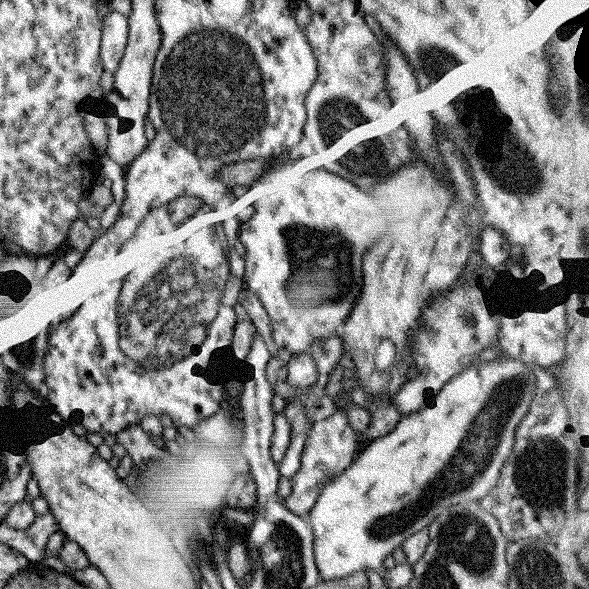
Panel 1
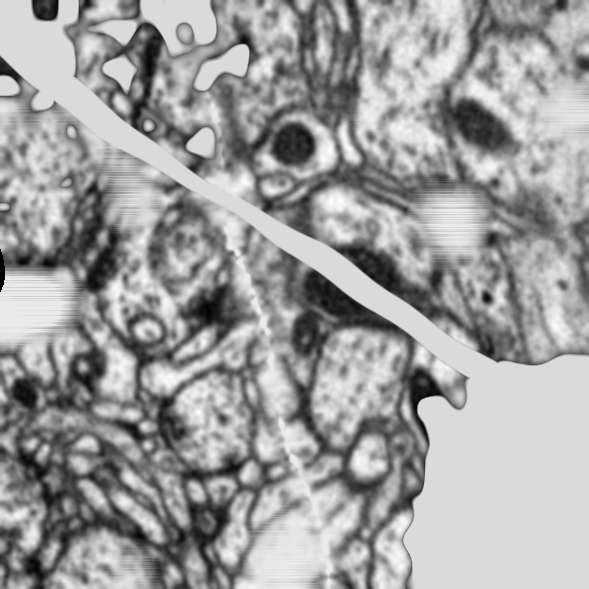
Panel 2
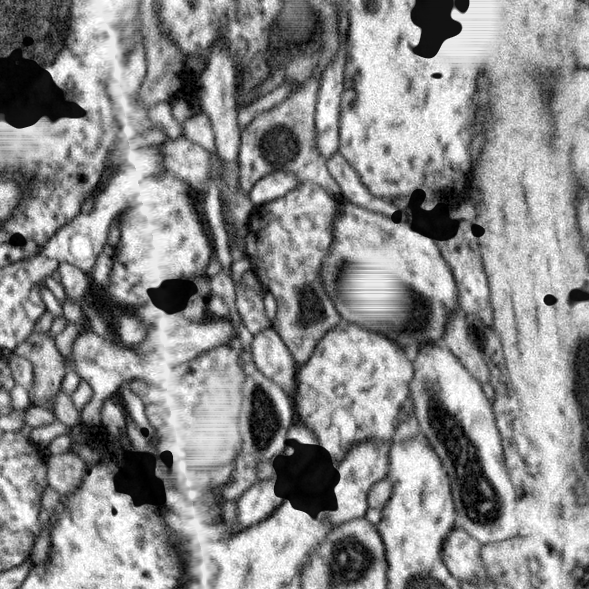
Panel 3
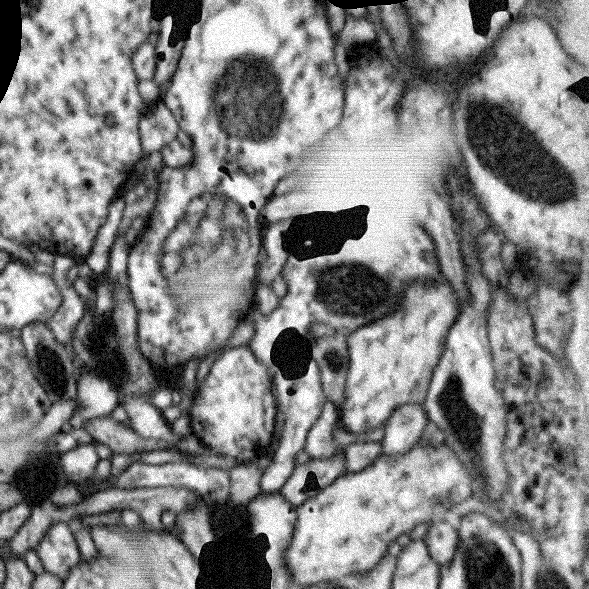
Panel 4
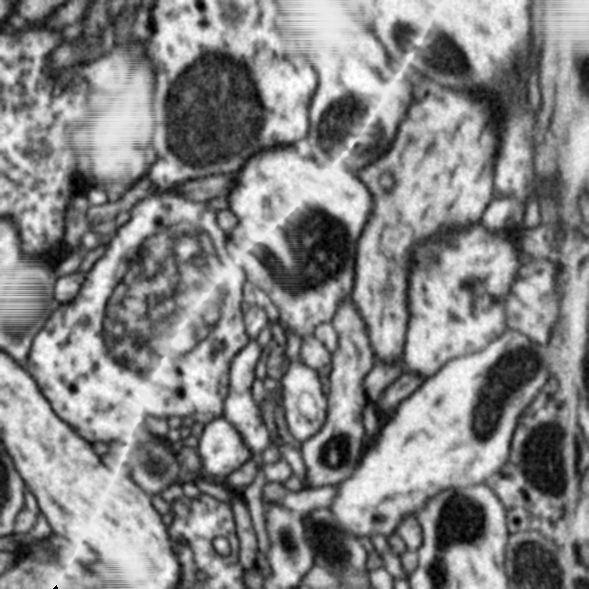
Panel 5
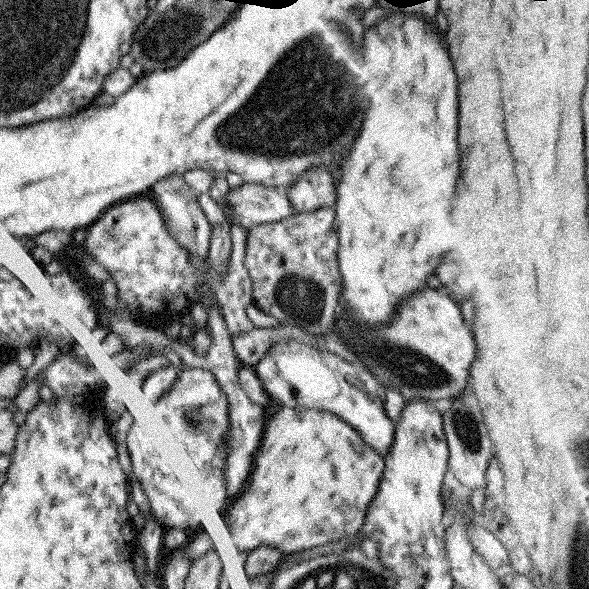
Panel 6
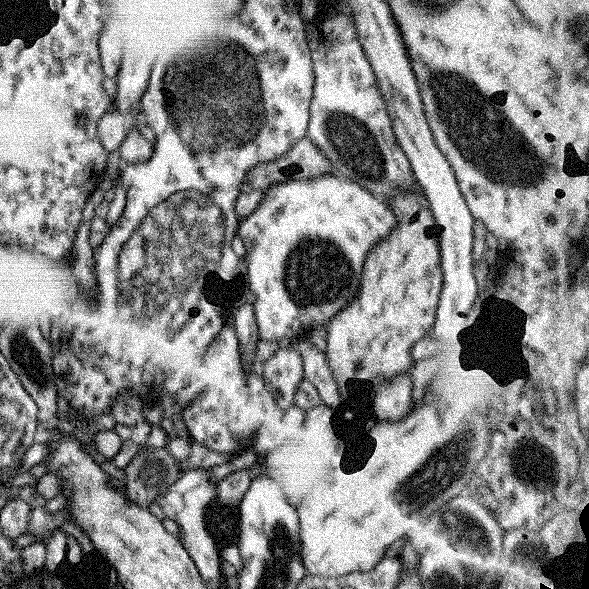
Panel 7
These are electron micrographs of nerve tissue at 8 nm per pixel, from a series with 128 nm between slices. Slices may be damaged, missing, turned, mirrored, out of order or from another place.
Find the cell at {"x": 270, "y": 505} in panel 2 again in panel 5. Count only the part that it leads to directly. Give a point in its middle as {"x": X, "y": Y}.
{"x": 329, "y": 457}

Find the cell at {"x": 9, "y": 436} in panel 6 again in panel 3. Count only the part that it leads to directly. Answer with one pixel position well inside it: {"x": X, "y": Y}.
{"x": 48, "y": 368}

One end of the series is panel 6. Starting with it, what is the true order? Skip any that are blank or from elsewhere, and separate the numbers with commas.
6, 3, 2, 4, 7, 1, 5

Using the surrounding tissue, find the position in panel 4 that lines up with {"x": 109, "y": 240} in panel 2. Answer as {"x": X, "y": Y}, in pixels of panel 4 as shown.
{"x": 139, "y": 223}

